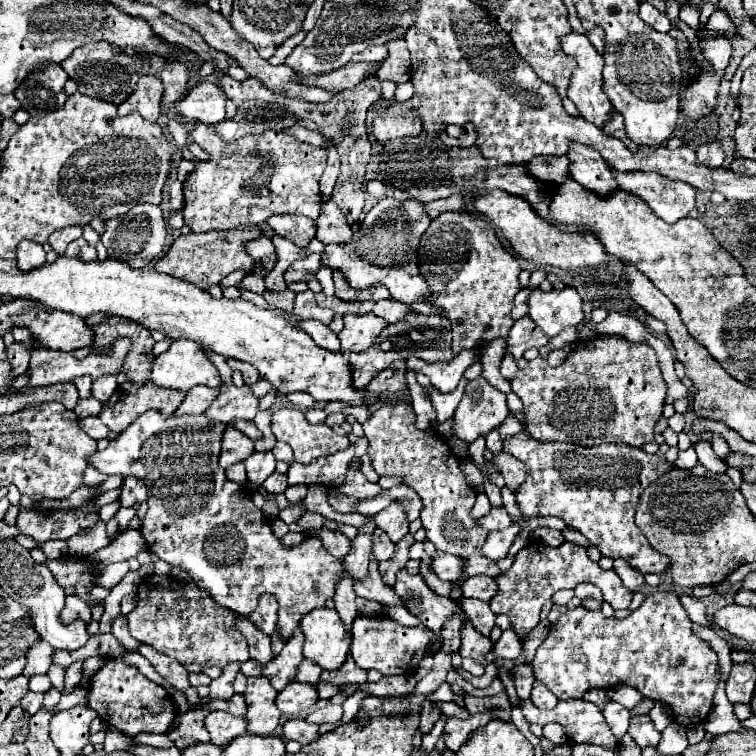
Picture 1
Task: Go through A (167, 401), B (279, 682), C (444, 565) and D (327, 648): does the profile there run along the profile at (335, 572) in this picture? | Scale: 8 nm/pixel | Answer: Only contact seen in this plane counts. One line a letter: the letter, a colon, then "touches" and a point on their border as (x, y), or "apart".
A: touches (145, 411)
B: touches (292, 634)
C: apart
D: touches (308, 612)

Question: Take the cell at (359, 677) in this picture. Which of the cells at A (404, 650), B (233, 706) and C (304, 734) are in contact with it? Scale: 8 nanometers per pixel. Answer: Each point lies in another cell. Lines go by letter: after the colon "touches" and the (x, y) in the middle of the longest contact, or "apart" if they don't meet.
A: touches (357, 664)
B: apart
C: apart

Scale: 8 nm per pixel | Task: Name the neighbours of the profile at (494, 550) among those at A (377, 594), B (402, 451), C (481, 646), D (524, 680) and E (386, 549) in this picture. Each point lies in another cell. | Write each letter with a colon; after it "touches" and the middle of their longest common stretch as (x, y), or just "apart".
A: apart
B: touches (482, 552)
C: apart
D: apart
E: apart

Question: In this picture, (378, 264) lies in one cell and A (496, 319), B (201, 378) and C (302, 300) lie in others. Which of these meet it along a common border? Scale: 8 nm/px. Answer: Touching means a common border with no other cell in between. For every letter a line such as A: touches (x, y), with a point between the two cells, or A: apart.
A: touches (419, 263)
B: apart
C: apart

